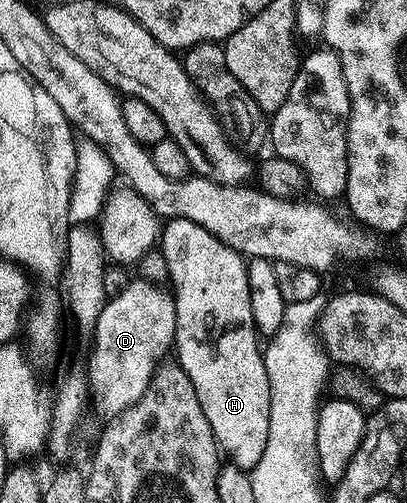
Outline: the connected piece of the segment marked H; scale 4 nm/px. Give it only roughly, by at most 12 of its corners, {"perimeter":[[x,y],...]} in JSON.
{"perimeter":[[170,219],[175,358],[251,472],[270,385],[245,256]]}

